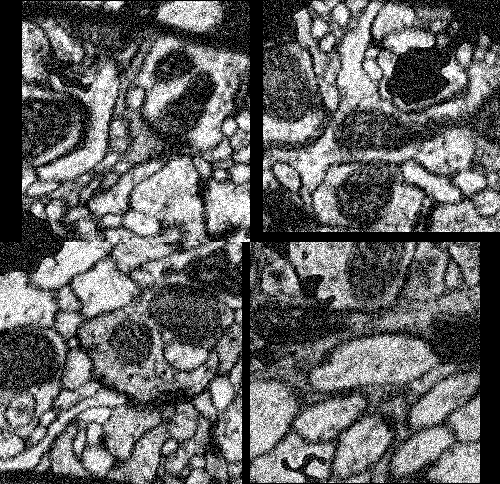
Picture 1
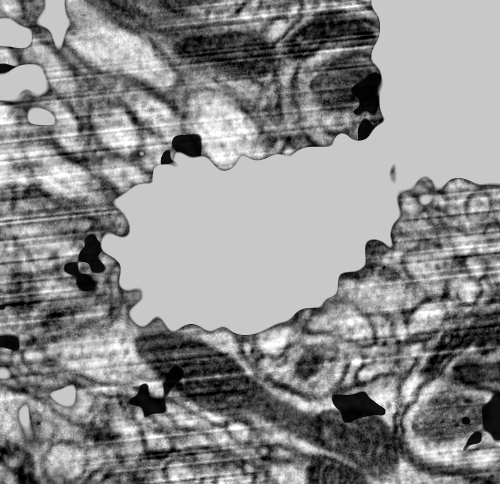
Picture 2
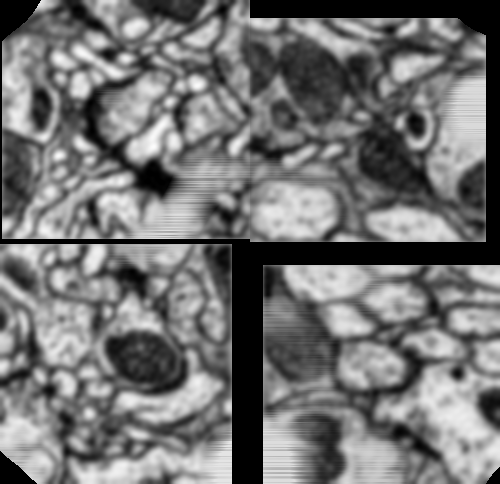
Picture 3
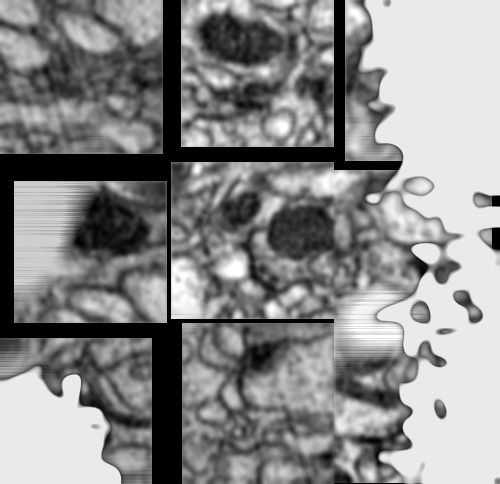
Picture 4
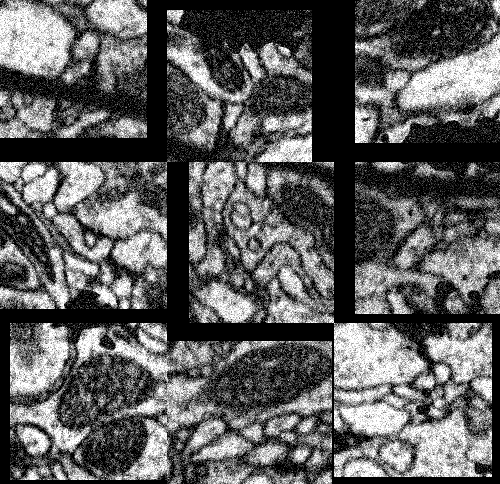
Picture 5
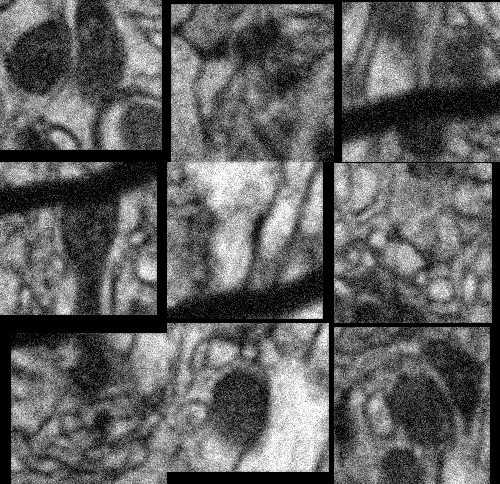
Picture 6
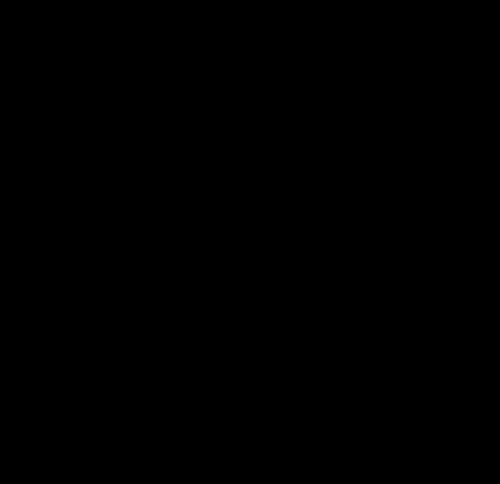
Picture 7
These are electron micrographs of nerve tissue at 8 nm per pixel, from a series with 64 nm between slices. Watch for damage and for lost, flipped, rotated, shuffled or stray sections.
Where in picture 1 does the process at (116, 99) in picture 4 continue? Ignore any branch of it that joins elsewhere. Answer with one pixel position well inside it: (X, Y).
(196, 77)

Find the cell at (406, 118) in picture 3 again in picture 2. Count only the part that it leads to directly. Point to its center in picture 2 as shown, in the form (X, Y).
(246, 13)

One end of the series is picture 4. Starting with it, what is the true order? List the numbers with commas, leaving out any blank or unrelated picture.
4, 5, 2, 6, 1, 3

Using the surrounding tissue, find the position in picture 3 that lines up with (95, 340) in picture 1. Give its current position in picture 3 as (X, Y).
(243, 24)

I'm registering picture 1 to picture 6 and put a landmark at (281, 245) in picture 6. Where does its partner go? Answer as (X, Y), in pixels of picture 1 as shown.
(412, 446)

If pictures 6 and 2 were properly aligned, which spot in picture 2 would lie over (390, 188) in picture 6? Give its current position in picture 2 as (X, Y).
(366, 303)

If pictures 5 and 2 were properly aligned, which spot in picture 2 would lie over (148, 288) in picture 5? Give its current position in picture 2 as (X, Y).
(330, 352)

